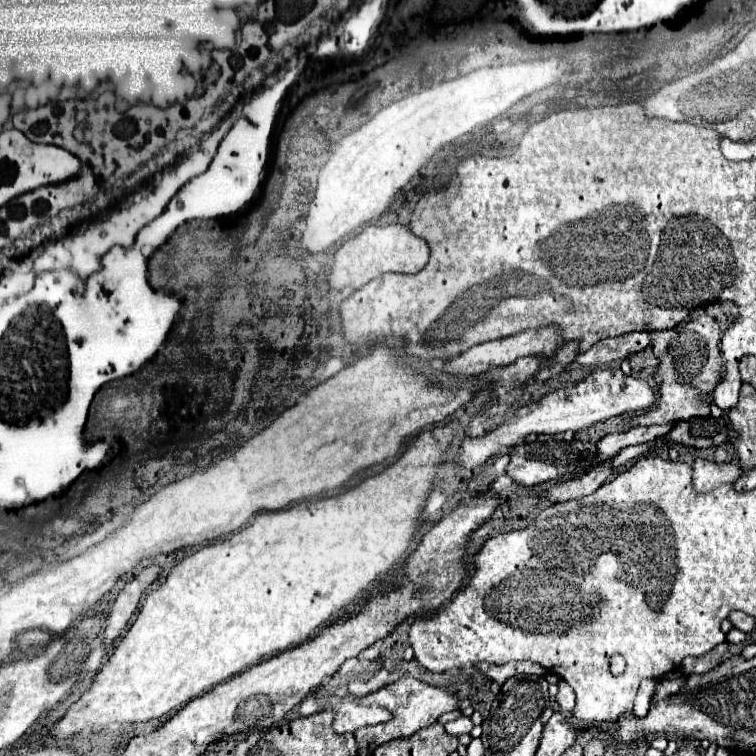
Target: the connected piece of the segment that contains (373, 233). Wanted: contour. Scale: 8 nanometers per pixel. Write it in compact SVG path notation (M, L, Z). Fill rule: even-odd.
M369 224L363 228L363 232L349 238L335 254L335 264L329 274L329 284L337 290L351 286L361 288L369 280L379 278L387 272L403 272L403 274L415 274L419 272L425 262L429 260L429 244L423 238L417 238L409 226L405 224L389 224L389 226L377 226Z

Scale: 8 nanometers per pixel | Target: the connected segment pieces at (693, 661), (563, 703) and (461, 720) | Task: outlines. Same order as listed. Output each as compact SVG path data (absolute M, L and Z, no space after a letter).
M727 642L719 644L717 648L713 648L709 654L703 654L701 658L685 658L683 664L681 664L681 672L685 676L689 676L689 674L705 674L711 668L715 668L725 656L727 656Z
M559 682L559 692L557 692L557 702L561 712L571 712L575 706L575 694L573 688L567 682Z
M459 716L457 720L447 722L447 724L445 724L445 730L447 730L449 734L453 734L453 736L459 736L459 734L471 734L473 722L471 722L471 718L467 718L467 716Z

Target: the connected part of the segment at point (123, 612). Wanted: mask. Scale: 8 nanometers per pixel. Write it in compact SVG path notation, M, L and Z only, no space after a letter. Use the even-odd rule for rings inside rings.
M159 566L143 568L141 574L135 576L131 582L127 582L125 588L119 592L119 596L115 598L115 602L111 606L111 614L107 618L107 626L105 626L103 638L101 638L105 650L113 646L113 640L119 636L119 632L125 628L125 624L133 616L143 590L157 578L157 574L159 574Z

